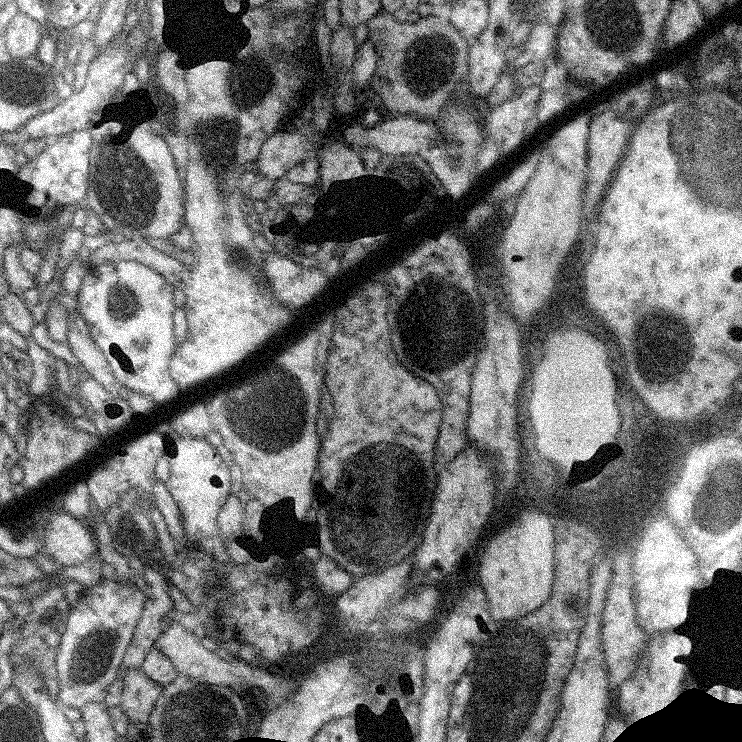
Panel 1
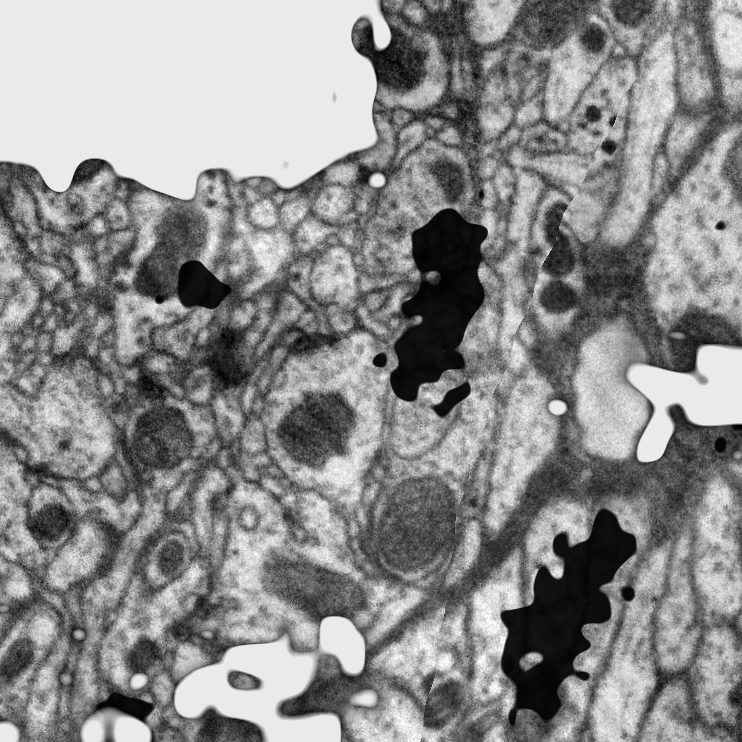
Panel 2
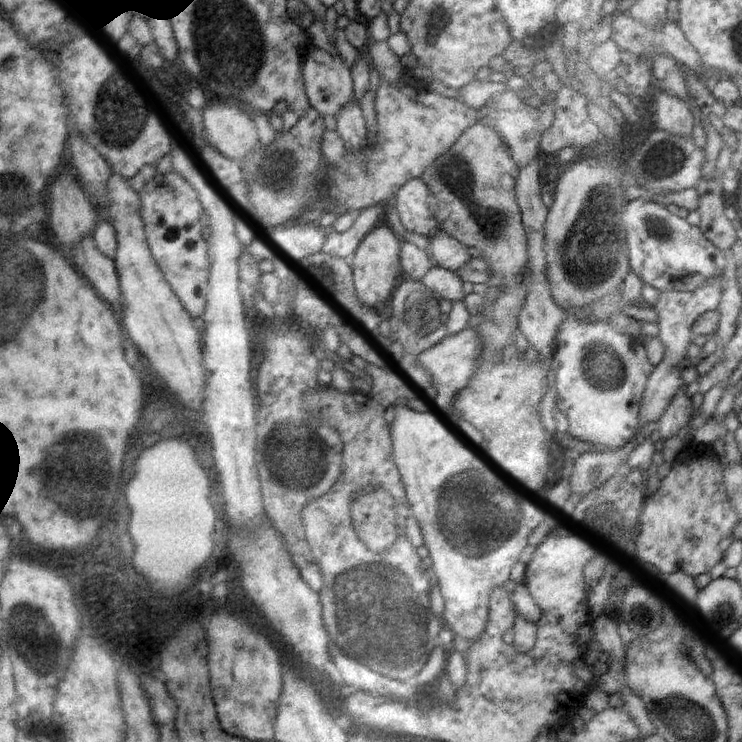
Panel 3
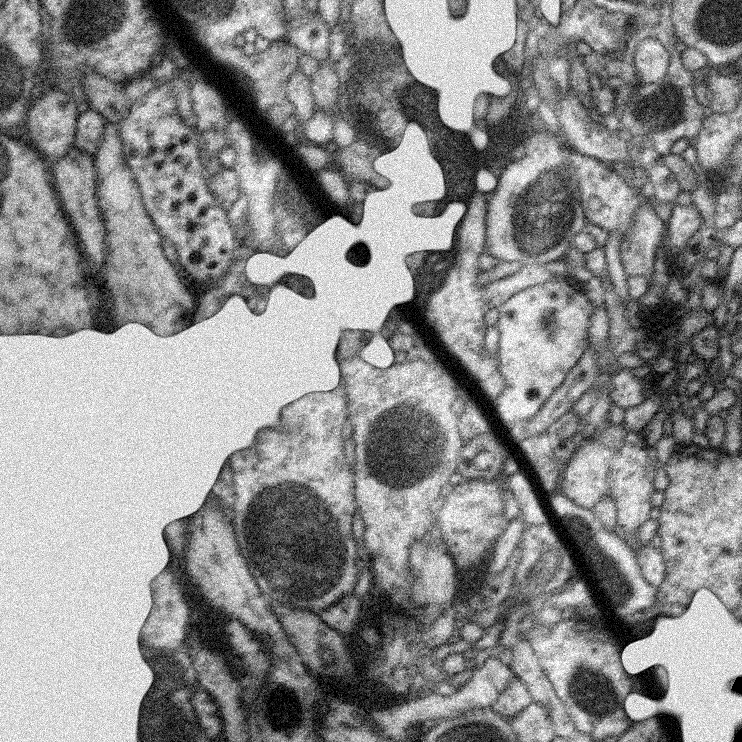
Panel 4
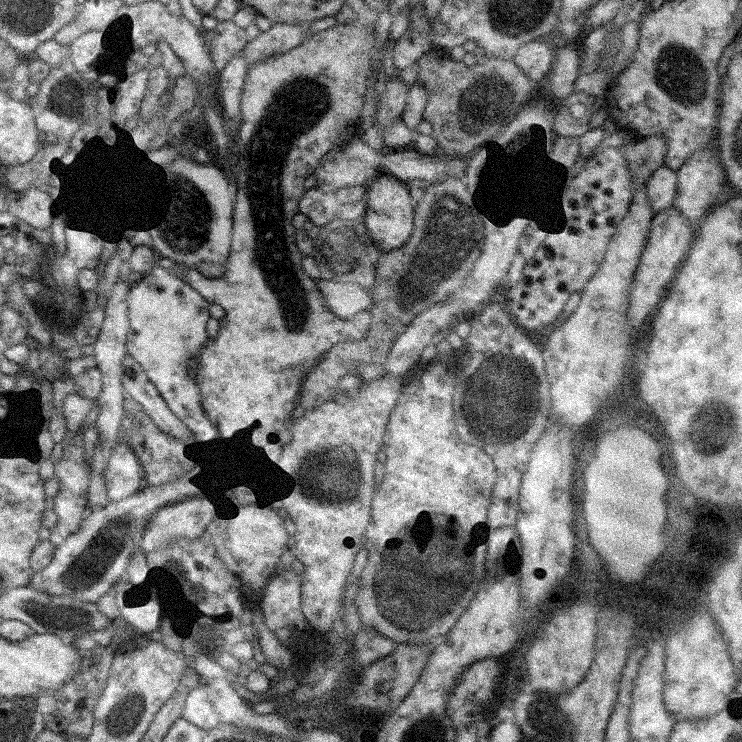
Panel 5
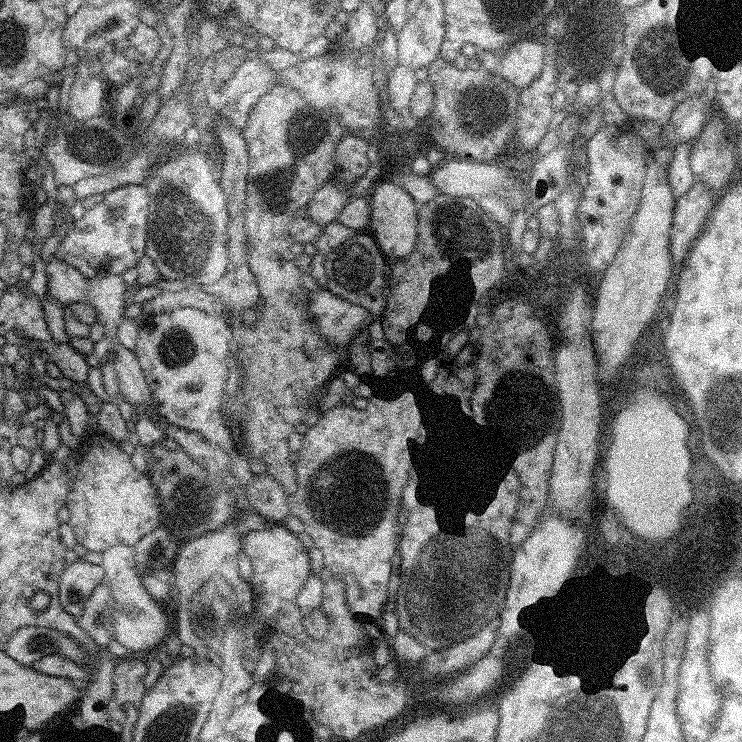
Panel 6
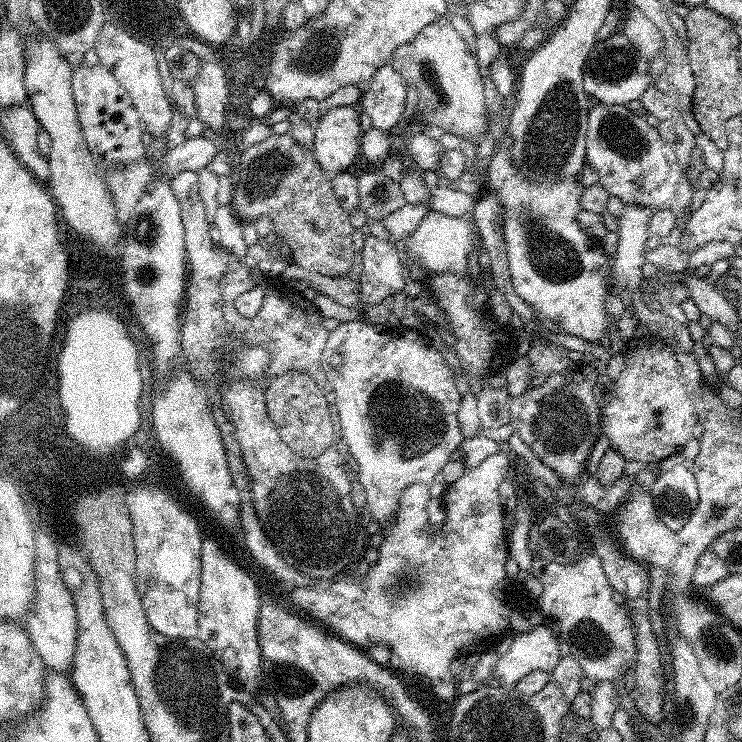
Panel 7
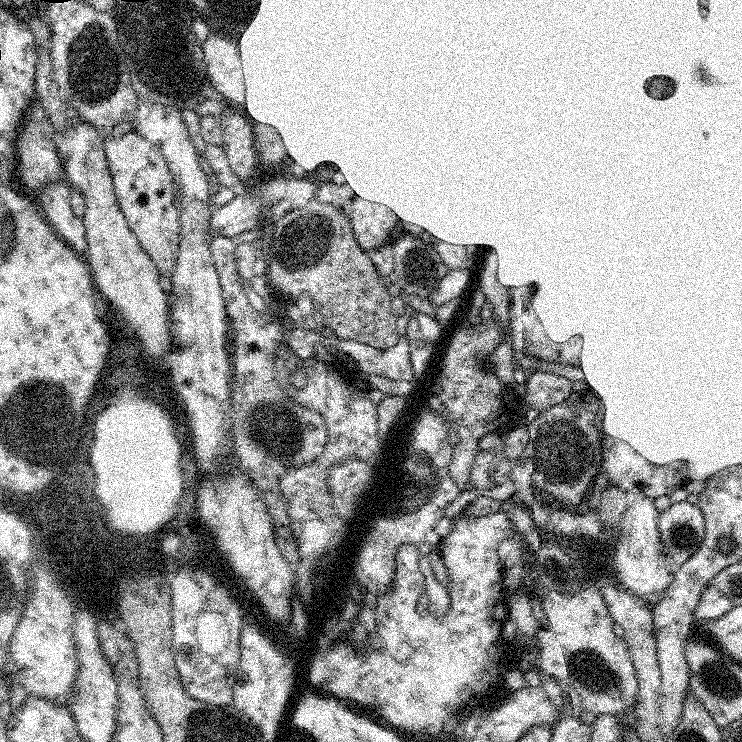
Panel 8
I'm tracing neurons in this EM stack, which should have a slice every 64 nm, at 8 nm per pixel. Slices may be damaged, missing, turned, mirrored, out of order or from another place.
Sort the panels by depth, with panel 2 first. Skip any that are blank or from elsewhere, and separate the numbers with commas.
2, 7, 8, 3, 6, 1, 4, 5

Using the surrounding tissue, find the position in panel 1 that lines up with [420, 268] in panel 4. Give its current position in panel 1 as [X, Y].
[251, 250]

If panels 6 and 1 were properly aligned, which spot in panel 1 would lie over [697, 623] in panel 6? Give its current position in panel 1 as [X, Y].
[624, 553]

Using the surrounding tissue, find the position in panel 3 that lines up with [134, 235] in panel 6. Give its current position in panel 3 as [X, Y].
[639, 251]

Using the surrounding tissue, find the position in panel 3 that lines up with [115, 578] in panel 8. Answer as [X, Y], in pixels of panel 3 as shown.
[153, 621]

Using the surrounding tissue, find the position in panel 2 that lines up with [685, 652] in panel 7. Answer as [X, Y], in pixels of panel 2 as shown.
[49, 673]

